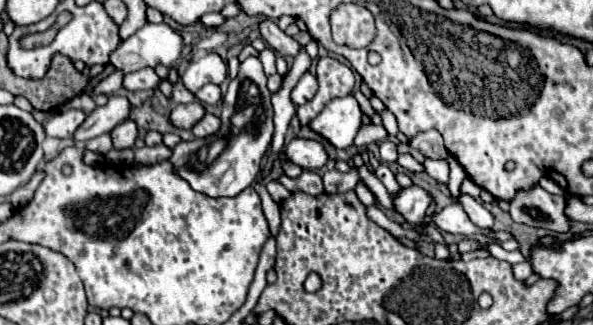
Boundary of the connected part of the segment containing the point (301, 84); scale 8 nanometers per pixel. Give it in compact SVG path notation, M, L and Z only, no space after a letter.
M305 72L305 74L301 76L301 80L297 82L297 86L293 88L293 92L291 92L293 104L297 104L297 106L299 106L299 104L305 104L307 100L311 100L311 98L315 96L317 88L319 88L317 78L315 78L311 72Z

